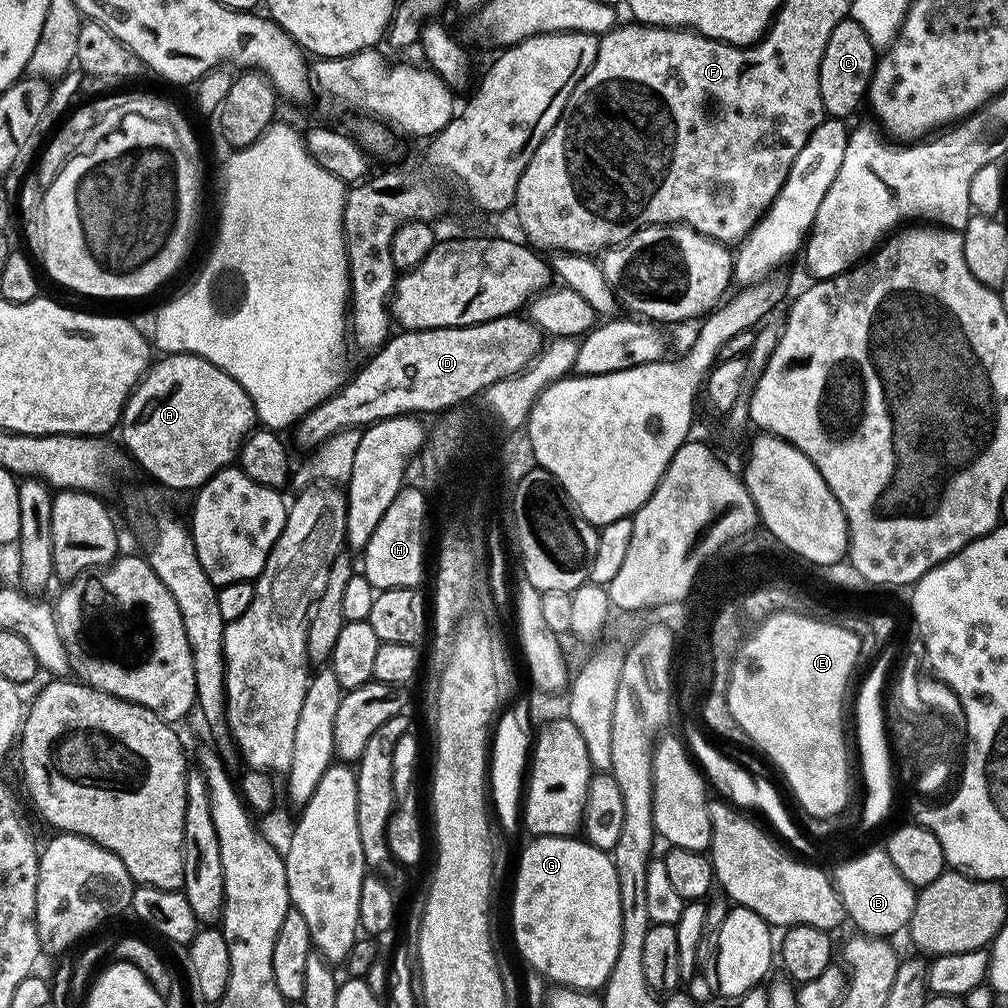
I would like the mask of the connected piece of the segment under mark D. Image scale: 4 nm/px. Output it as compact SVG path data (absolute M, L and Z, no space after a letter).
M519 315L495 319L494 322L474 327L397 333L369 359L370 364L364 367L352 382L350 380L336 396L299 420L293 427L292 438L300 449L314 452L324 446L331 437L346 429L369 428L391 418L413 414L436 416L457 409L478 394L483 395L497 383L528 370L544 348L542 340L544 334L539 327Z

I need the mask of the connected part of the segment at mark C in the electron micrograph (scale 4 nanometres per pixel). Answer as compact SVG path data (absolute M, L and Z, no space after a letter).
M851 18L843 20L830 37L830 46L826 46L826 58L822 58L822 106L831 119L847 121L861 107L865 107L872 78L876 73L878 50L874 42L858 22Z

